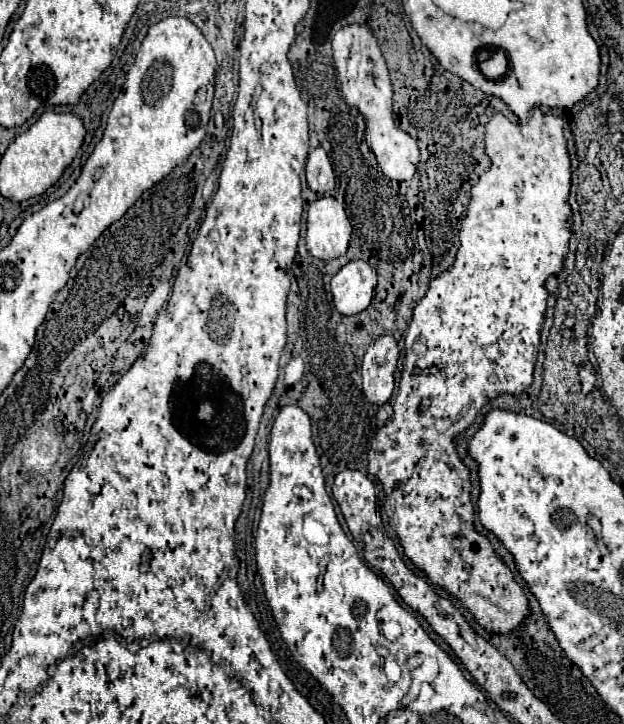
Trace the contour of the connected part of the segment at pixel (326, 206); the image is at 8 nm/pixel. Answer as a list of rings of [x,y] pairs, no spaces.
[[[321,197],[307,211],[307,249],[317,259],[337,259],[347,253],[351,223],[335,197]]]

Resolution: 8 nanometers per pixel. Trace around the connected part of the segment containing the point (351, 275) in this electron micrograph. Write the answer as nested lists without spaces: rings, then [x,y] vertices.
[[[349,261],[331,279],[331,295],[335,309],[341,315],[357,315],[373,299],[373,289],[377,285],[377,273],[365,261]]]

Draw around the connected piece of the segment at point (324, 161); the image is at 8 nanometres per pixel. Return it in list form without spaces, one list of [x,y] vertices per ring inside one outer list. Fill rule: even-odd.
[[[319,145],[309,153],[307,159],[307,185],[313,193],[327,193],[335,189],[335,173],[327,151]]]

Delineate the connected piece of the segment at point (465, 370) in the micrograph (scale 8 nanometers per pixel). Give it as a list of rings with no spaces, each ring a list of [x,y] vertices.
[[[535,109],[535,113],[531,115],[531,119],[527,123],[511,123],[503,113],[495,113],[491,117],[491,121],[485,127],[485,137],[489,137],[485,141],[485,153],[491,161],[489,169],[485,171],[485,181],[479,179],[479,183],[475,183],[475,187],[471,187],[471,201],[467,207],[467,215],[461,219],[461,229],[459,229],[459,241],[461,247],[457,249],[455,255],[455,263],[451,265],[451,269],[447,269],[443,275],[437,275],[431,283],[429,289],[425,293],[423,299],[419,299],[413,307],[413,315],[411,315],[411,323],[409,329],[405,333],[405,359],[403,359],[403,371],[401,371],[401,381],[399,381],[399,393],[397,393],[397,401],[393,407],[393,417],[386,421],[383,427],[379,427],[379,431],[375,433],[375,439],[371,441],[371,449],[369,449],[369,475],[373,475],[375,479],[381,481],[383,489],[385,489],[385,513],[389,517],[389,525],[391,529],[397,533],[399,543],[403,547],[403,553],[413,561],[413,565],[417,569],[421,569],[435,585],[443,587],[445,591],[449,591],[455,599],[461,601],[461,605],[475,617],[475,621],[487,631],[487,633],[497,633],[497,635],[509,635],[511,631],[515,631],[515,627],[523,625],[523,619],[527,619],[527,615],[531,615],[529,609],[529,601],[521,589],[521,585],[513,579],[511,569],[503,563],[503,559],[495,553],[491,541],[475,531],[473,525],[473,501],[471,501],[471,475],[469,469],[465,467],[465,463],[461,461],[461,457],[457,455],[457,437],[461,437],[467,427],[477,419],[477,413],[481,411],[481,407],[497,397],[497,395],[521,395],[527,391],[527,387],[533,383],[533,369],[535,369],[535,361],[537,361],[537,345],[539,345],[539,337],[541,337],[541,329],[543,329],[543,321],[545,321],[545,313],[547,313],[547,289],[545,283],[551,275],[561,273],[563,271],[563,263],[567,257],[567,249],[569,249],[569,239],[571,239],[571,205],[569,205],[569,185],[571,185],[571,163],[569,163],[569,155],[567,155],[567,141],[563,137],[563,125],[567,123],[565,117],[557,117],[553,113],[547,113],[543,109]]]

